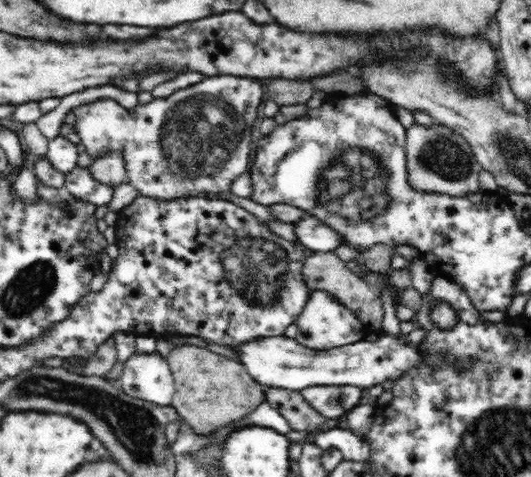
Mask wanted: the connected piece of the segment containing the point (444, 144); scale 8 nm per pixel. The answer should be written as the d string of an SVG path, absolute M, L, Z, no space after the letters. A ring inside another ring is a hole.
M435 121L430 127L418 123L412 124L406 129L405 152L407 155L408 181L414 189L434 191L453 197L467 197L468 194L481 191L479 177L483 167L478 163L470 144L447 125Z

